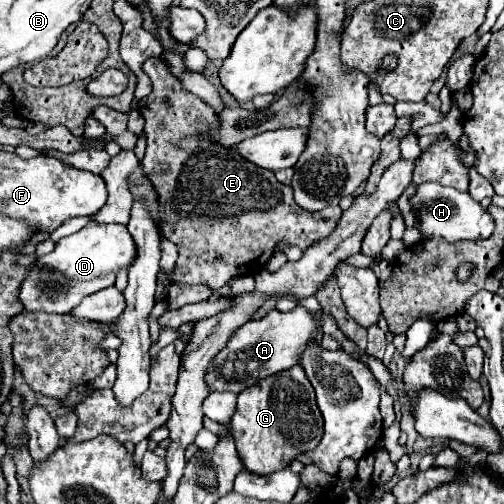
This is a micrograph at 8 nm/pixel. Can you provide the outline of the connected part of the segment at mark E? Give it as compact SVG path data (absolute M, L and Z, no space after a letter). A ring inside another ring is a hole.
M149 58L142 69L151 78L153 92L139 102L139 112L145 118L143 132L147 138L147 152L141 168L153 184L155 194L159 196L157 228L161 232L161 238L173 242L179 250L173 272L167 274L159 270L159 280L205 284L217 290L231 278L261 270L263 264L267 264L267 260L271 258L273 248L279 240L287 240L289 244L305 250L313 246L313 242L323 240L325 236L329 236L329 232L333 232L343 214L339 206L329 206L313 214L297 206L291 186L281 184L271 170L257 168L255 164L249 164L249 160L245 160L243 156L237 156L237 152L233 152L231 148L221 148L221 144L213 144L207 138L209 128L217 124L217 114L199 96L185 90L161 58Z

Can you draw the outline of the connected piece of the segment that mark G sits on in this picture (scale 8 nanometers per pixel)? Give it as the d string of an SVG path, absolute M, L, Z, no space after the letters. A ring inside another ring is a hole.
M301 366L279 372L245 388L237 398L237 410L229 422L237 454L245 470L267 476L287 468L299 454L311 452L323 436L323 418L315 402L315 392Z

